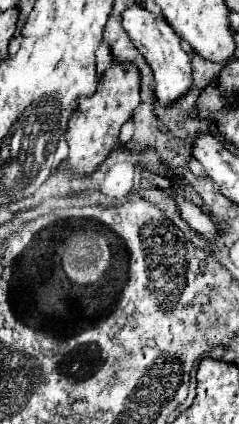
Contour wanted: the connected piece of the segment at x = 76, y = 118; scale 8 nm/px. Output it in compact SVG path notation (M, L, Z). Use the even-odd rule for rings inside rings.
M112 62L112 66L106 70L104 78L98 84L98 90L90 98L82 98L78 110L70 116L64 138L70 146L66 164L74 176L84 178L98 170L98 166L114 150L122 124L132 118L132 112L138 104L140 104L140 74L136 66L130 62L126 64Z

